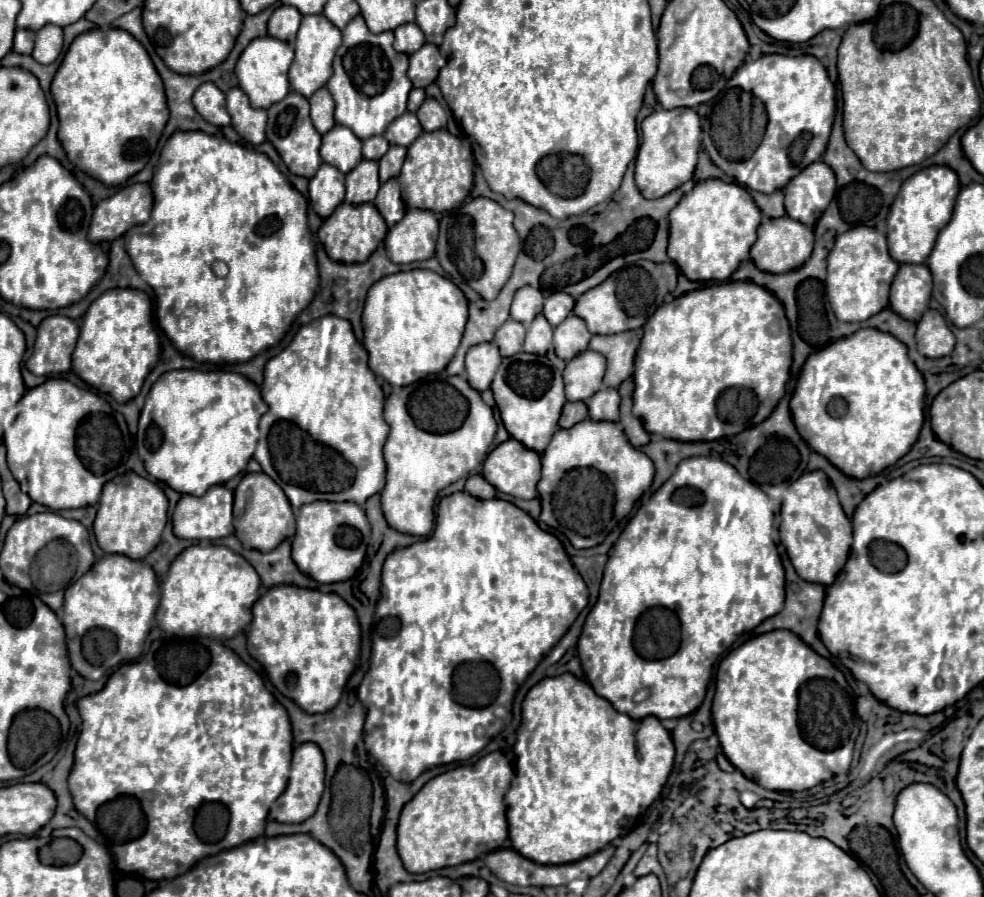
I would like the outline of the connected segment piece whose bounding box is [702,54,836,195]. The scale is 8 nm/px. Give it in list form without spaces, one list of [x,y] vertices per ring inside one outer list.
[[[766,54],[756,61],[744,63],[734,73],[734,77],[727,82],[727,88],[734,87],[754,93],[768,111],[768,129],[762,143],[748,161],[740,163],[726,161],[716,151],[708,130],[704,132],[702,145],[706,147],[710,161],[726,175],[734,177],[738,183],[754,191],[770,195],[778,189],[784,189],[794,175],[808,167],[808,163],[814,163],[822,157],[834,123],[834,85],[828,79],[824,65],[818,59],[812,59],[812,55],[790,57],[784,54]]]

